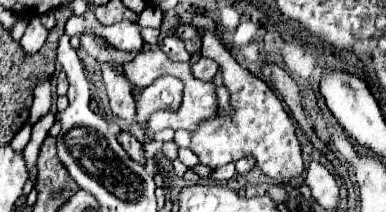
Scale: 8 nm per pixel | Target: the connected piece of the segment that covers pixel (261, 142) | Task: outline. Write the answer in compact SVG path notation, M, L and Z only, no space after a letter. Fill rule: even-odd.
M206 32L202 36L202 56L212 58L220 70L224 86L230 92L230 106L234 108L232 116L216 114L206 122L198 124L198 130L192 132L190 150L198 156L200 162L238 162L244 156L252 156L260 170L280 182L284 188L290 186L294 178L304 172L304 160L300 142L296 138L294 122L286 114L280 98L254 74L242 68L234 56L220 44L214 32Z

